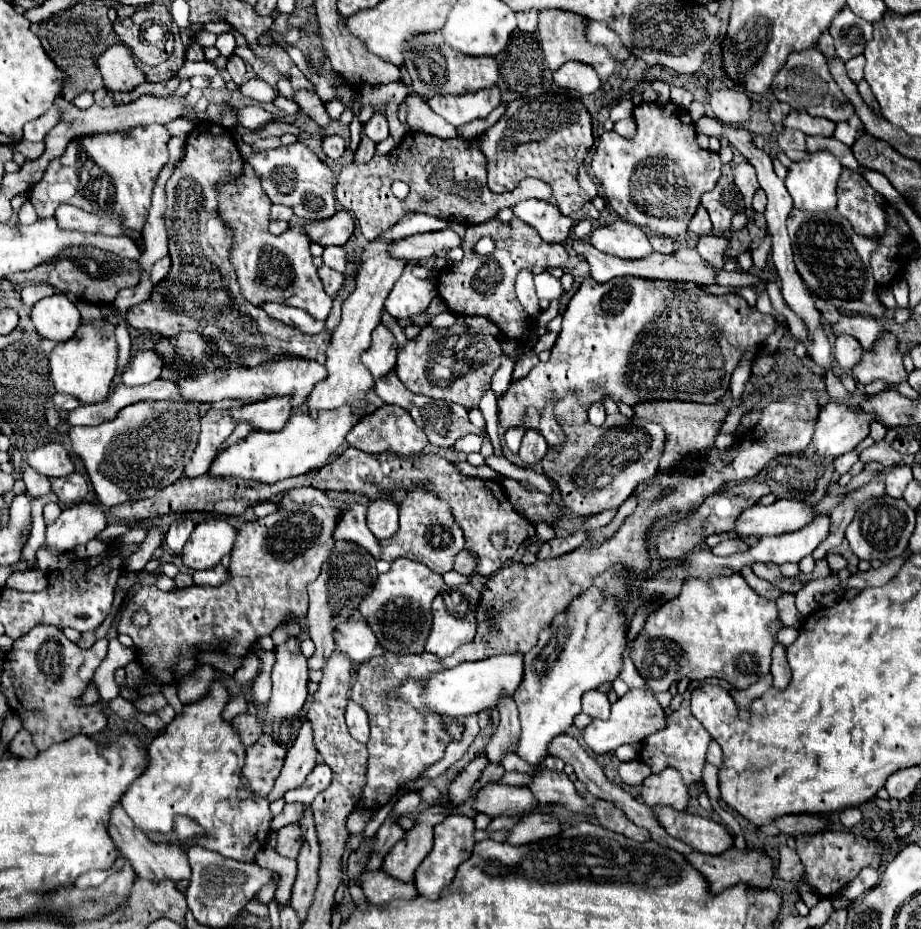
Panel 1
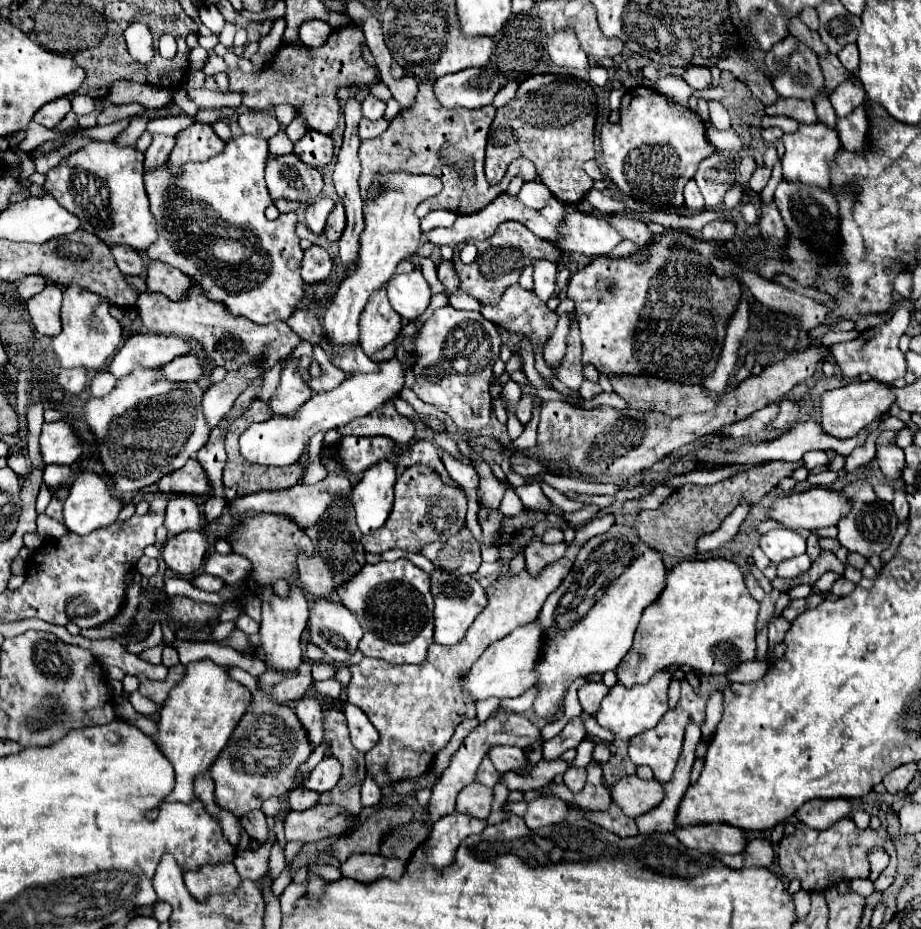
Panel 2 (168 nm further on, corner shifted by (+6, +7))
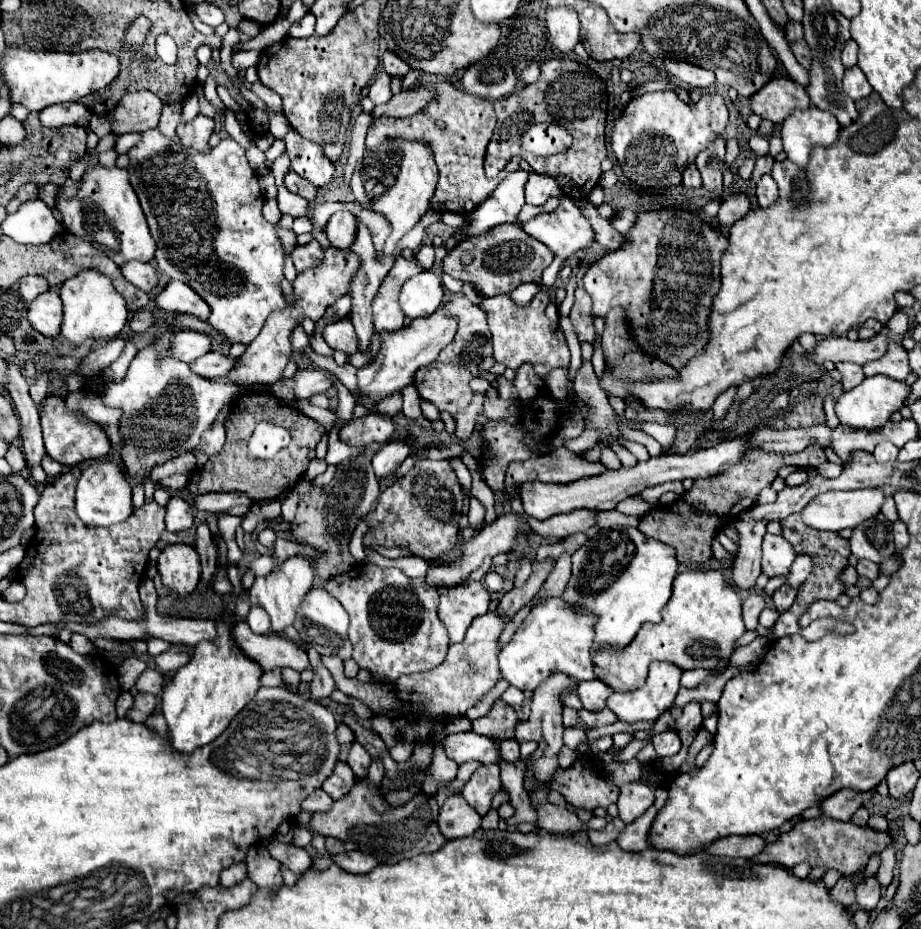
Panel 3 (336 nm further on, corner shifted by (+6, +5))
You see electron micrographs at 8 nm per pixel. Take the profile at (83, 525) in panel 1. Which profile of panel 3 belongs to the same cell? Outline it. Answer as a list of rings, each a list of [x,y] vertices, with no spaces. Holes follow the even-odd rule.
[[[96,462],[82,472],[76,488],[76,514],[80,516],[80,520],[84,520],[84,524],[110,526],[124,522],[132,512],[132,486],[128,484],[124,472],[116,464]]]

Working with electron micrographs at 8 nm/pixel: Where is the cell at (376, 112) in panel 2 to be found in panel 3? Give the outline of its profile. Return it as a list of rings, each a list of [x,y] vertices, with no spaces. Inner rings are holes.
[[[382,72],[382,74],[374,80],[374,84],[372,84],[370,90],[368,90],[368,96],[370,96],[370,100],[372,100],[374,104],[386,104],[386,102],[390,100],[390,96],[392,96],[390,80],[392,80],[392,76],[386,74],[386,72]]]

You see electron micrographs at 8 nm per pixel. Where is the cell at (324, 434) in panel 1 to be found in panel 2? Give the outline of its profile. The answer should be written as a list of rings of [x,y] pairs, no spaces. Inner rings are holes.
[[[392,358],[380,364],[380,372],[372,374],[354,374],[346,378],[338,388],[330,392],[314,394],[296,416],[282,416],[282,418],[270,418],[266,422],[252,424],[248,430],[240,436],[240,454],[248,462],[266,464],[266,466],[292,466],[296,464],[302,454],[308,450],[308,442],[316,432],[328,432],[332,428],[340,428],[348,424],[350,420],[370,414],[380,404],[394,398],[394,394],[400,392],[404,386],[404,366]]]

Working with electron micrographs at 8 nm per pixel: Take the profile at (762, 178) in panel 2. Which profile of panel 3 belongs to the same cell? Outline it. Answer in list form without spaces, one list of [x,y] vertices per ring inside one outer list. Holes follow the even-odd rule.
[[[764,154],[764,156],[758,156],[756,158],[756,166],[754,166],[754,174],[752,174],[752,180],[758,182],[758,178],[762,174],[768,174],[772,170],[772,164],[774,164],[774,158],[770,154]]]

